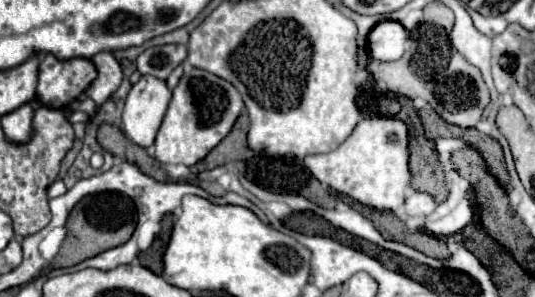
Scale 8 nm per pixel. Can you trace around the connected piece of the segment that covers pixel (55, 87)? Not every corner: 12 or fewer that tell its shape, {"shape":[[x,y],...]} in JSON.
{"shape":[[45,53],[37,99],[65,109],[97,77],[91,59]]}

